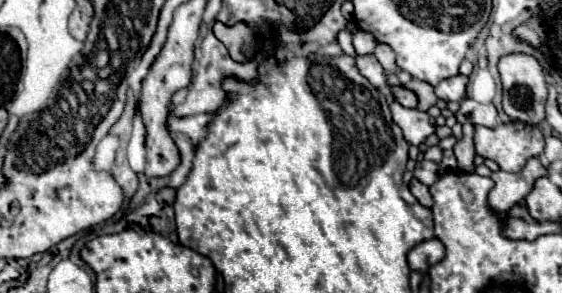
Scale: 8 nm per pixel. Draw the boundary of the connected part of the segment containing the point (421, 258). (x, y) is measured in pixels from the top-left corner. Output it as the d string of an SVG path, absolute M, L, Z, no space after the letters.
M430 239L430 241L422 241L418 243L410 253L408 253L408 263L412 271L428 271L430 265L442 261L444 257L444 245L438 239Z

